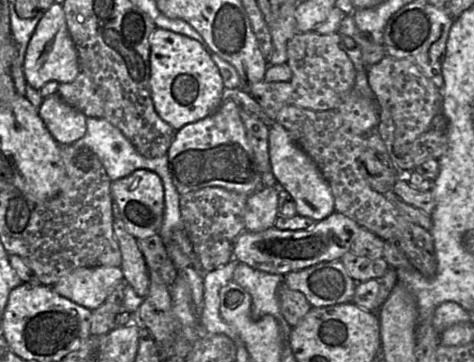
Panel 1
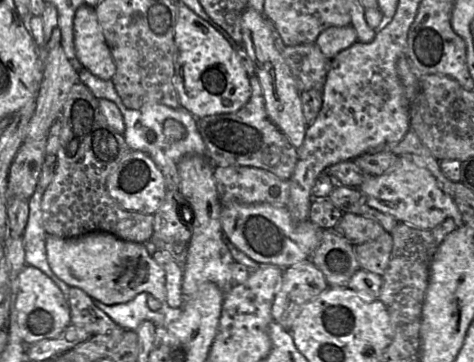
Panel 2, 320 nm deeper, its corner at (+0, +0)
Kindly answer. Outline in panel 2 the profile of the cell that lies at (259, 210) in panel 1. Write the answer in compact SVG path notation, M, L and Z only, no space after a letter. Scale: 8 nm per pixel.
M252 7L245 9L241 19L242 45L254 64L268 117L298 149L303 143L308 126L303 115L300 91L287 63L276 48L266 20L268 19L263 14L258 13Z

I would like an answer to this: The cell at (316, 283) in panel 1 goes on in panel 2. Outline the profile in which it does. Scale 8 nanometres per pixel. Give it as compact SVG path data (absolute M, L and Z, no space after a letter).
M325 229L322 238L311 256L313 264L323 273L329 288L347 286L352 275L360 268L354 246L333 229Z

